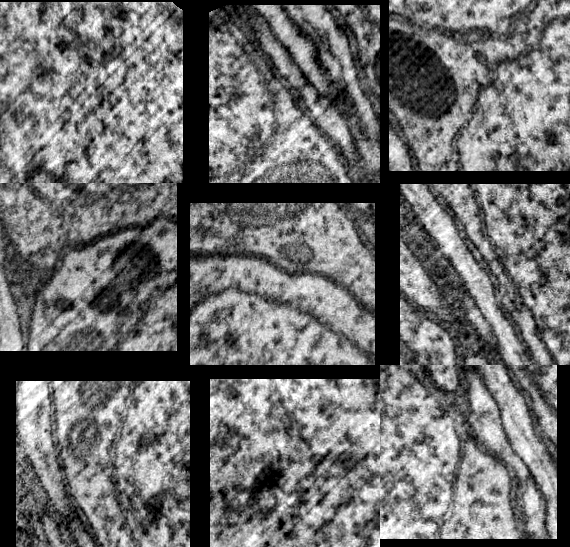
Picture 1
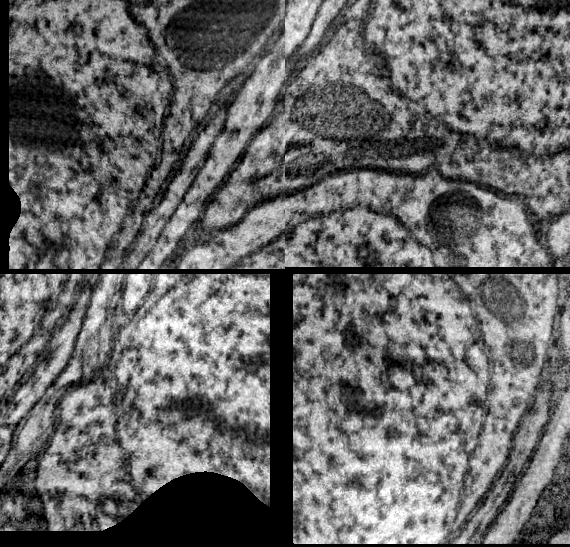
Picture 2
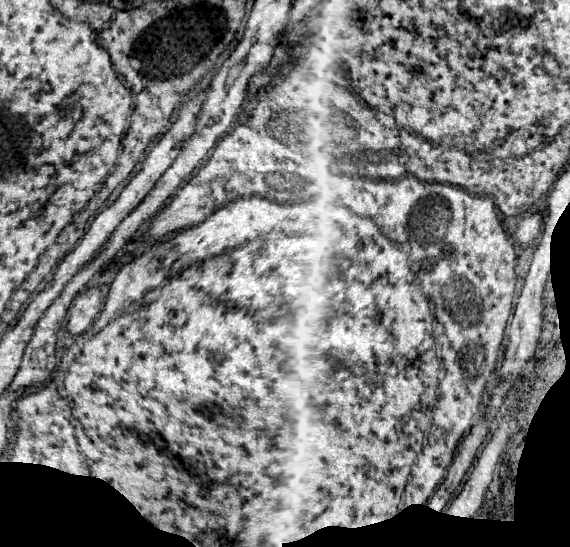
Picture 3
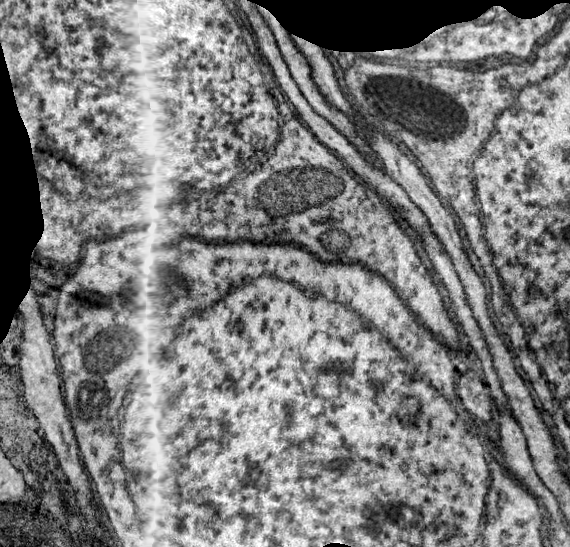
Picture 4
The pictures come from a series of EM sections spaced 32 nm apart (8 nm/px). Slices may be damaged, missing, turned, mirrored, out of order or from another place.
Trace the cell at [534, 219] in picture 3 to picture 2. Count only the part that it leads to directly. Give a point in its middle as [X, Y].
[561, 235]

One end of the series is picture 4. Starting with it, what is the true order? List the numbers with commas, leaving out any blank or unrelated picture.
4, 1, 3, 2

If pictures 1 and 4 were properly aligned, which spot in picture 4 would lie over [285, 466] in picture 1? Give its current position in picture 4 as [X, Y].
[272, 469]

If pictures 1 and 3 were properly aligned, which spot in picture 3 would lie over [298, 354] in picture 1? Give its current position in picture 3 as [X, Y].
[241, 285]

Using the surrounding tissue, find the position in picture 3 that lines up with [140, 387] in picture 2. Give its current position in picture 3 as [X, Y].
[92, 404]

